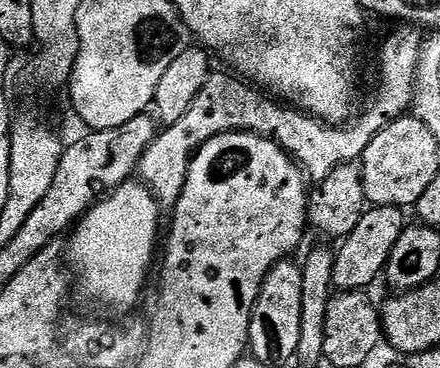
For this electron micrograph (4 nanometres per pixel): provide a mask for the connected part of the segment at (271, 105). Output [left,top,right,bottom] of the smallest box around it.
[140,26,423,209]

